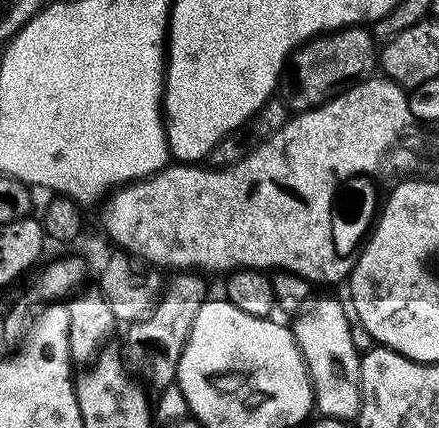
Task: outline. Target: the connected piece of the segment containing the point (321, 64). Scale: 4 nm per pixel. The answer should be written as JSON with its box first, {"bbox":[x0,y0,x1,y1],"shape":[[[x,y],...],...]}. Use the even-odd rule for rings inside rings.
{"bbox":[282,26,378,112],"shape":[[[346,26],[342,30],[317,34],[292,51],[282,78],[282,100],[292,112],[313,110],[315,106],[336,98],[365,78],[373,77],[377,70],[378,43],[371,29]]]}

